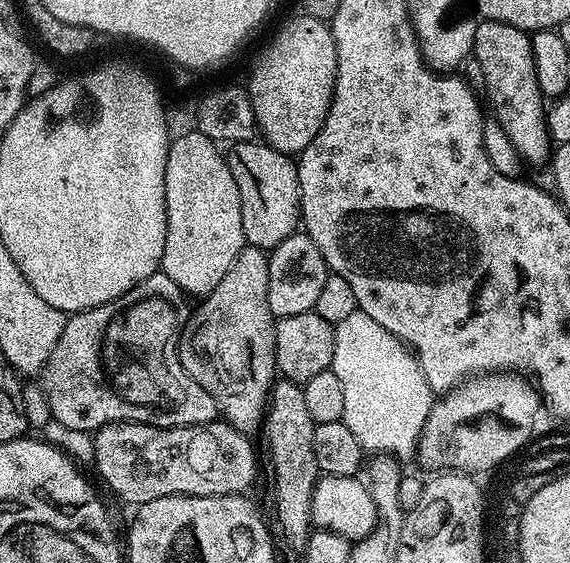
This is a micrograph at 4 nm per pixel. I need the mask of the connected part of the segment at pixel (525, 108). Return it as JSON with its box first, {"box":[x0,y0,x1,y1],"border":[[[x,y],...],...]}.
{"box":[473,19,553,165],"border":[[[480,19],[475,26],[473,60],[479,63],[487,96],[495,107],[495,116],[511,144],[531,164],[546,165],[553,156],[551,136],[547,130],[547,111],[541,86],[537,84],[537,66],[533,62],[530,35],[505,22]]]}

